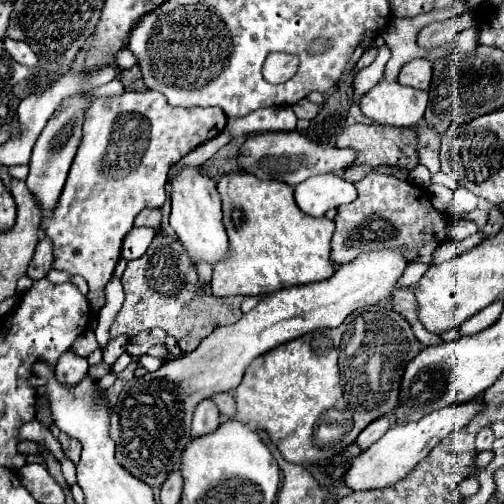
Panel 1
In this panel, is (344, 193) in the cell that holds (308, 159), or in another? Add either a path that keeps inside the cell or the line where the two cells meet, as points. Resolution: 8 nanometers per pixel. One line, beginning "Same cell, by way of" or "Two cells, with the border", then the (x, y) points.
Two cells, with the border (293, 188), (296, 185), (299, 185), (302, 181), (309, 179), (310, 177), (315, 177), (316, 175), (321, 174), (338, 173)

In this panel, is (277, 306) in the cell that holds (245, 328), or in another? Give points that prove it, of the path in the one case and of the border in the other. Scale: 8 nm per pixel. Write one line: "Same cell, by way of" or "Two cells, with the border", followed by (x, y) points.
Same cell, by way of (255, 324)

